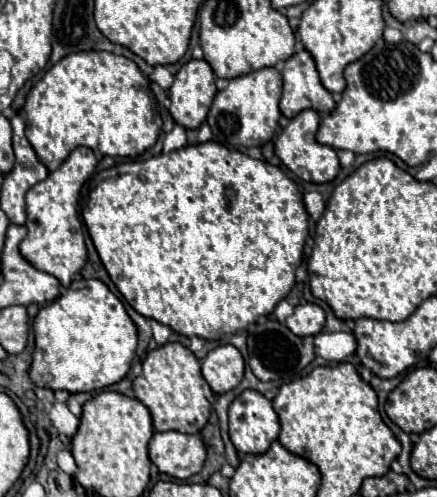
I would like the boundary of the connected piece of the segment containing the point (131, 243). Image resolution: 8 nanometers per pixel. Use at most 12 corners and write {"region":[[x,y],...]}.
{"region":[[217,142],[99,172],[141,316],[215,342],[289,294],[295,182]]}

